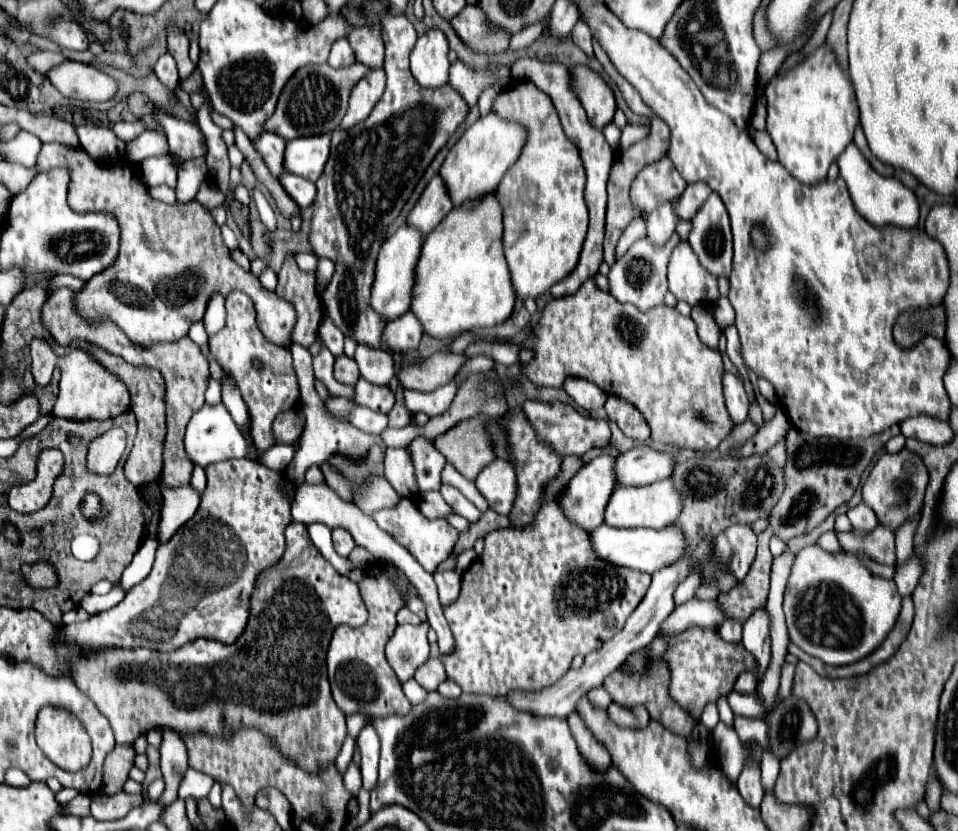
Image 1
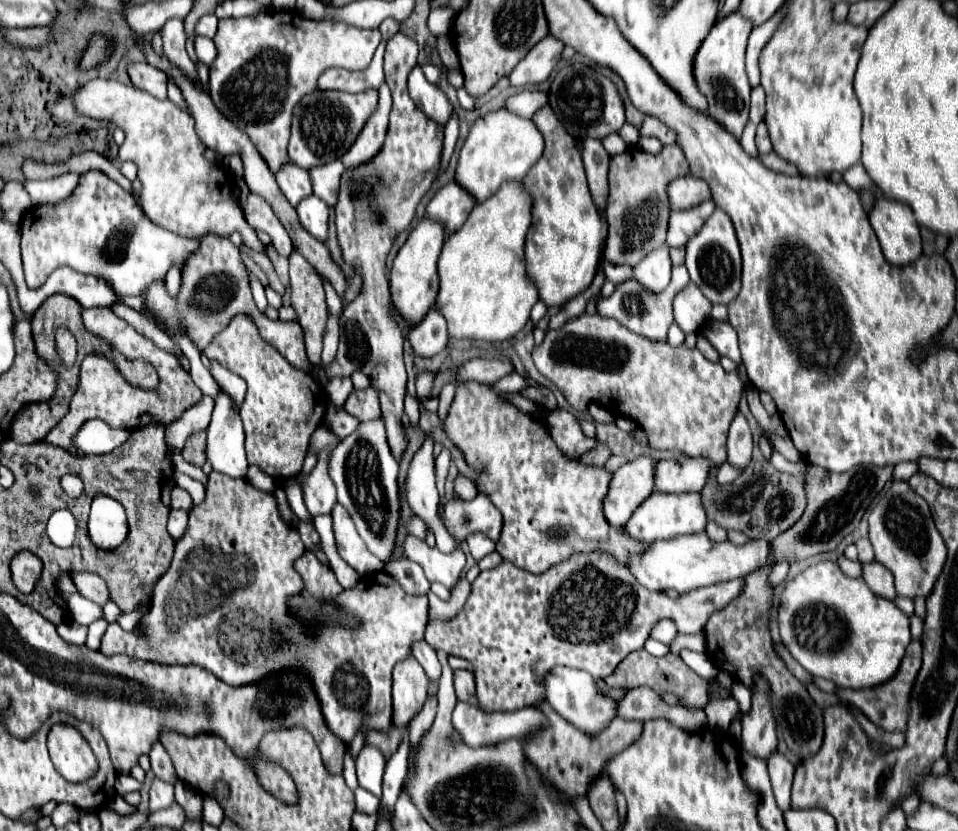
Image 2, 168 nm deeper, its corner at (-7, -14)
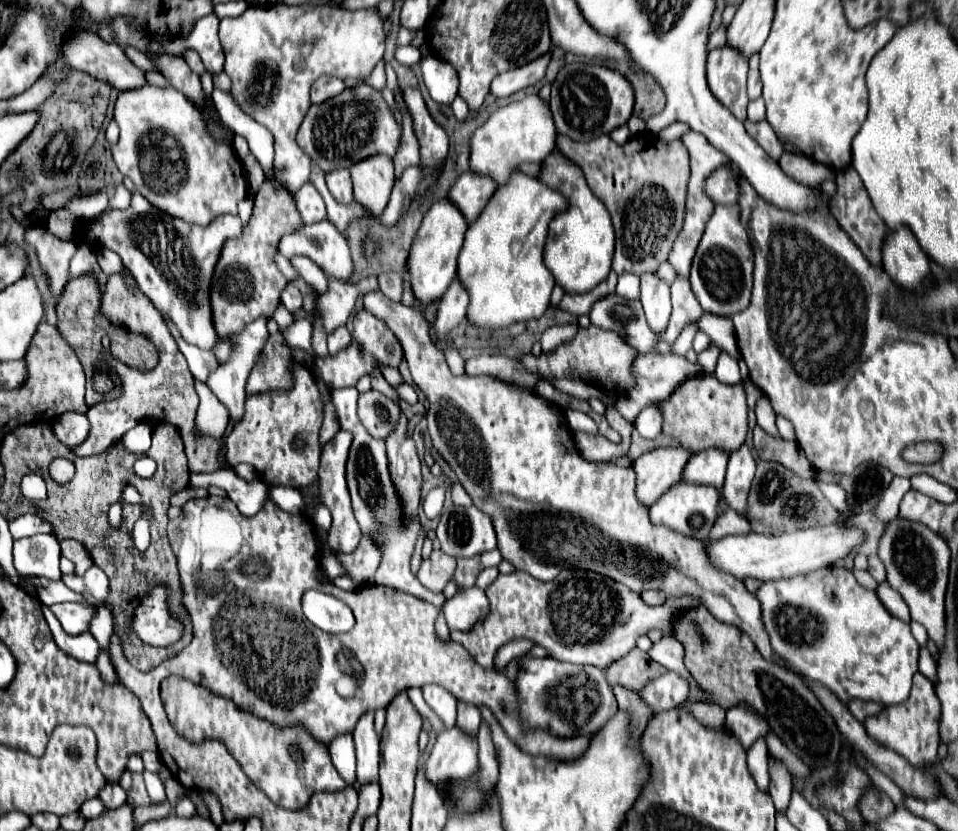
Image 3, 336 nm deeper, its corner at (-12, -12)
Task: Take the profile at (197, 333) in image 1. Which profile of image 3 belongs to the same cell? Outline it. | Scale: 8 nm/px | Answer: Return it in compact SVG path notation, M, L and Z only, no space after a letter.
M261 317L261 319L257 319L257 321L253 321L251 325L247 325L243 331L239 331L237 335L233 335L229 341L231 341L231 357L223 363L223 365L219 365L217 367L217 371L209 377L209 381L207 381L207 385L211 387L211 391L217 395L217 399L229 409L229 413L231 413L231 421L239 421L241 419L241 415L243 415L243 403L245 403L245 397L247 397L247 393L245 393L245 383L247 383L247 377L249 377L249 373L251 373L251 369L253 369L253 365L255 365L255 359L257 359L257 355L261 353L261 349L263 349L263 345L265 345L265 341L269 339L269 333L267 333L267 321Z

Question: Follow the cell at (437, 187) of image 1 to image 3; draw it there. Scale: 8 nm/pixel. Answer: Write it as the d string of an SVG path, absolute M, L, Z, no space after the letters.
M467 171L451 187L449 199L461 209L461 213L465 213L467 221L471 223L479 217L479 213L495 193L495 189L497 183L491 177Z

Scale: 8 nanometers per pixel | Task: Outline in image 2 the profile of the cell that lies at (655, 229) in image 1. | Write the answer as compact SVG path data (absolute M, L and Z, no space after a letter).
M668 243L648 253L634 267L634 279L644 283L644 287L648 287L650 291L662 291L670 283L670 273L672 273L672 263L670 263Z

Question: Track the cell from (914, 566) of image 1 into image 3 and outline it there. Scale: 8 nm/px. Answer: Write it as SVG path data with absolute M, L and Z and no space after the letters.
M921 649L921 655L919 655L919 673L925 675L933 685L937 683L937 667L935 667L935 661L931 659L929 649Z

